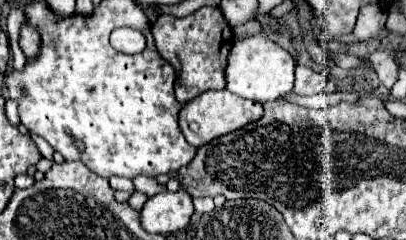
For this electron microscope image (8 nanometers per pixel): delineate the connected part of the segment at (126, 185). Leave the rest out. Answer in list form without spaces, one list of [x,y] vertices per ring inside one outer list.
[[[111,176],[111,178],[109,178],[109,182],[111,182],[111,188],[113,188],[113,190],[135,192],[135,186],[133,186],[133,182],[131,182],[129,178],[119,178],[119,176]]]

